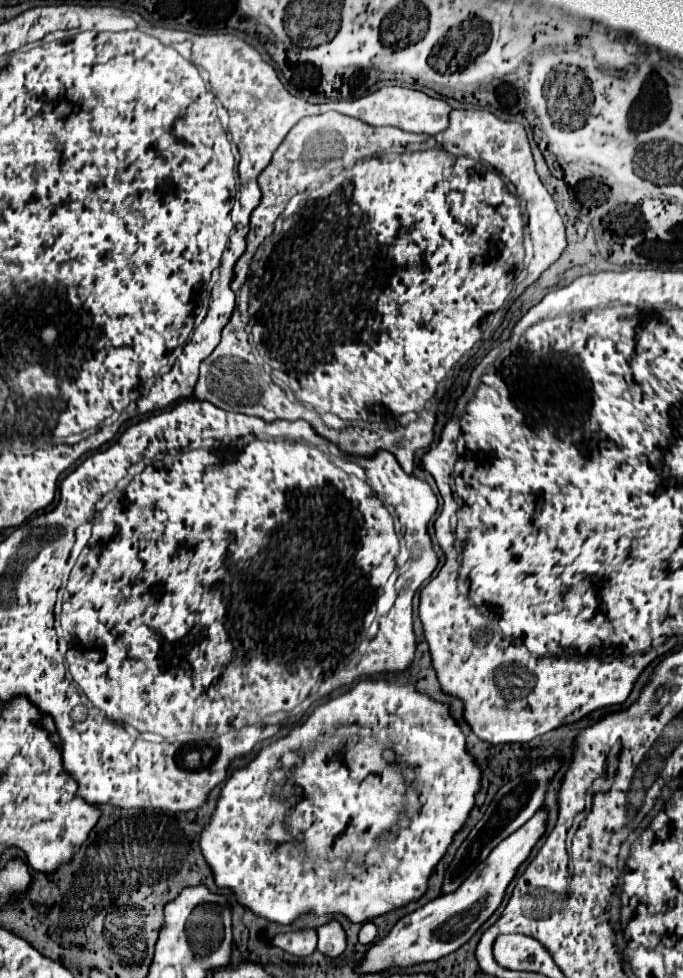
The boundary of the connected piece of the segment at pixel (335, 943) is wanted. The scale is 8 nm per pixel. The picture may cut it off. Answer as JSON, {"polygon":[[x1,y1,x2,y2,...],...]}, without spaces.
{"polygon":[[332,921,318,929,318,951,330,959,336,959,346,949,346,935,340,923]]}

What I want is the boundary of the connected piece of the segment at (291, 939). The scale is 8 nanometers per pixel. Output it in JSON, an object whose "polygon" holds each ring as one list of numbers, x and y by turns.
{"polygon":[[306,929,306,931,288,931,280,933,274,937,274,945,280,947,282,951,296,955,296,957,308,957,316,949,316,931]]}

